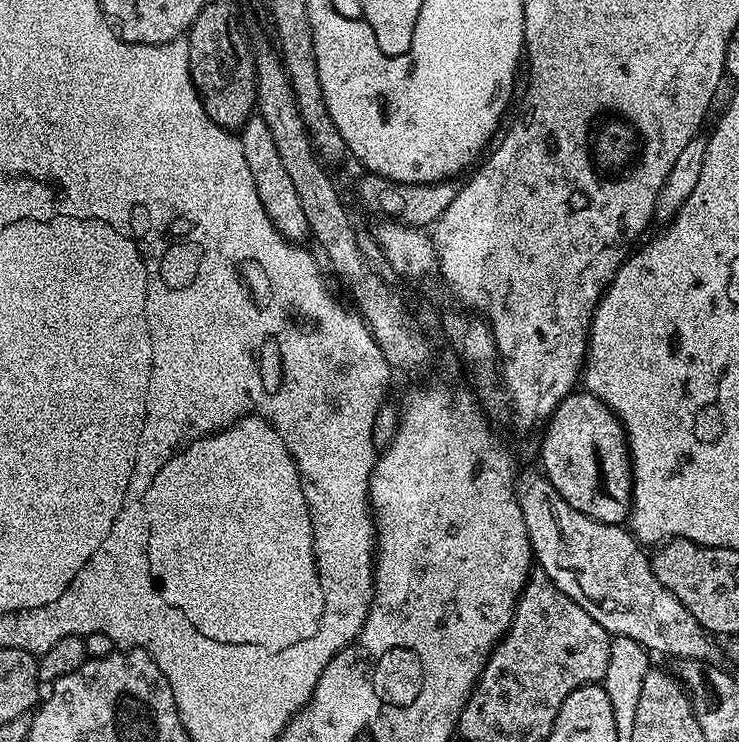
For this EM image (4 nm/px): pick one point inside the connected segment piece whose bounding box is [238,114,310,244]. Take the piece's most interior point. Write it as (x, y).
(275, 189)

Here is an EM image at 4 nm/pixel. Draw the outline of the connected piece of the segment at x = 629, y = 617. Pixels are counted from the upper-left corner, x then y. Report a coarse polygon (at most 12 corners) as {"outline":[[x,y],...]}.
{"outline":[[515,487],[533,557],[611,636],[719,663],[623,525]]}

